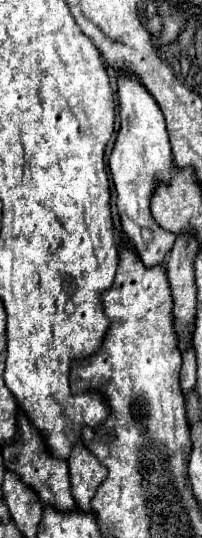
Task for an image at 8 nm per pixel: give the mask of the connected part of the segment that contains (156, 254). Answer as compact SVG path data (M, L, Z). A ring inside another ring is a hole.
M118 70L118 108L120 108L120 130L108 160L112 180L118 194L118 212L122 220L122 228L134 248L138 250L142 262L146 266L162 264L166 254L172 250L174 234L160 228L150 214L150 196L160 180L168 180L170 170L174 166L170 142L164 126L164 116L152 98L152 94L144 88L138 76L132 72Z

